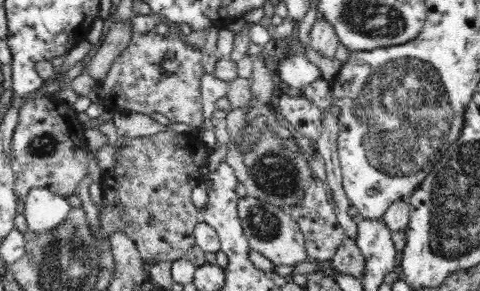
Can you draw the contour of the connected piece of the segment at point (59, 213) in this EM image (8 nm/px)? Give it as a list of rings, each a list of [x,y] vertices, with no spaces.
[[[33,187],[23,201],[27,231],[35,234],[53,231],[72,209],[65,196],[45,187]]]

